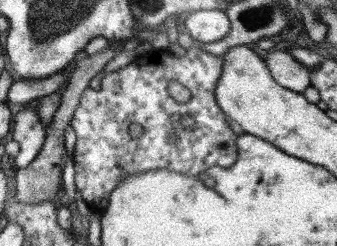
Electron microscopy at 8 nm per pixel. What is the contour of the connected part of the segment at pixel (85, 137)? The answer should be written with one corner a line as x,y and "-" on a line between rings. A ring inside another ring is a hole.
196,45
187,49
184,56
176,56
169,50
158,50
138,55
125,67
104,74
100,86
88,86
80,96
80,101
74,115
69,121
76,133
73,161
75,167
75,184
82,198
94,212
103,214
108,207
112,190
118,182
135,173
150,170
170,170
191,176
204,176
208,168
229,168
237,161
237,137
239,130
226,122
226,114
220,109
215,98
215,87
222,73
222,55
212,55
-
177,80
184,85
192,96
189,101
180,103
168,92
168,83
-
184,115
190,115
196,120
195,128
184,130
180,120
-
132,123
142,125
143,133
138,138
132,138
128,129
-
174,133
176,142
170,142
168,136

